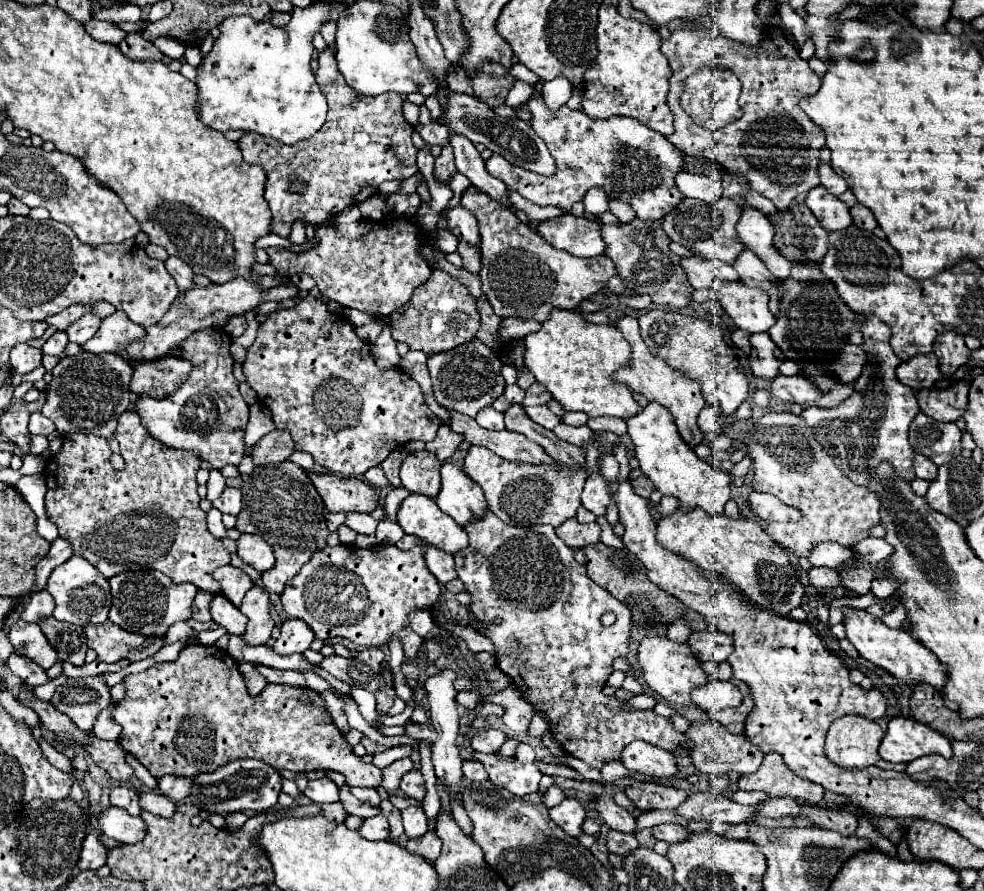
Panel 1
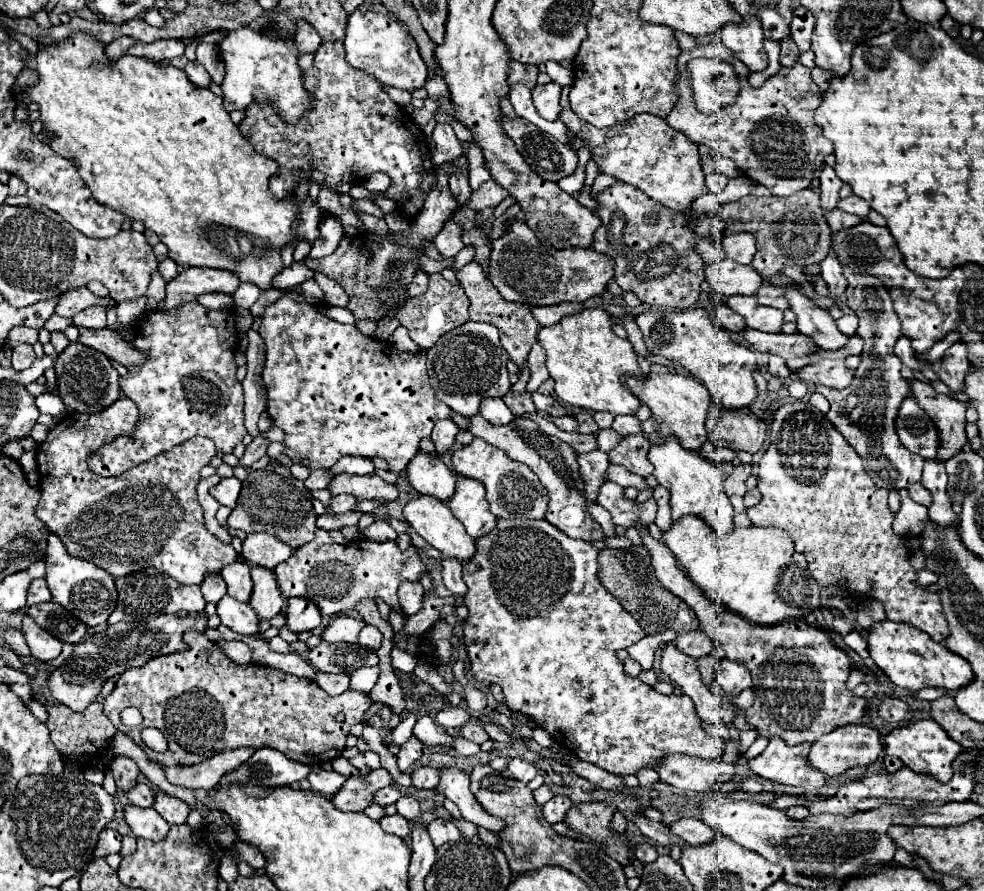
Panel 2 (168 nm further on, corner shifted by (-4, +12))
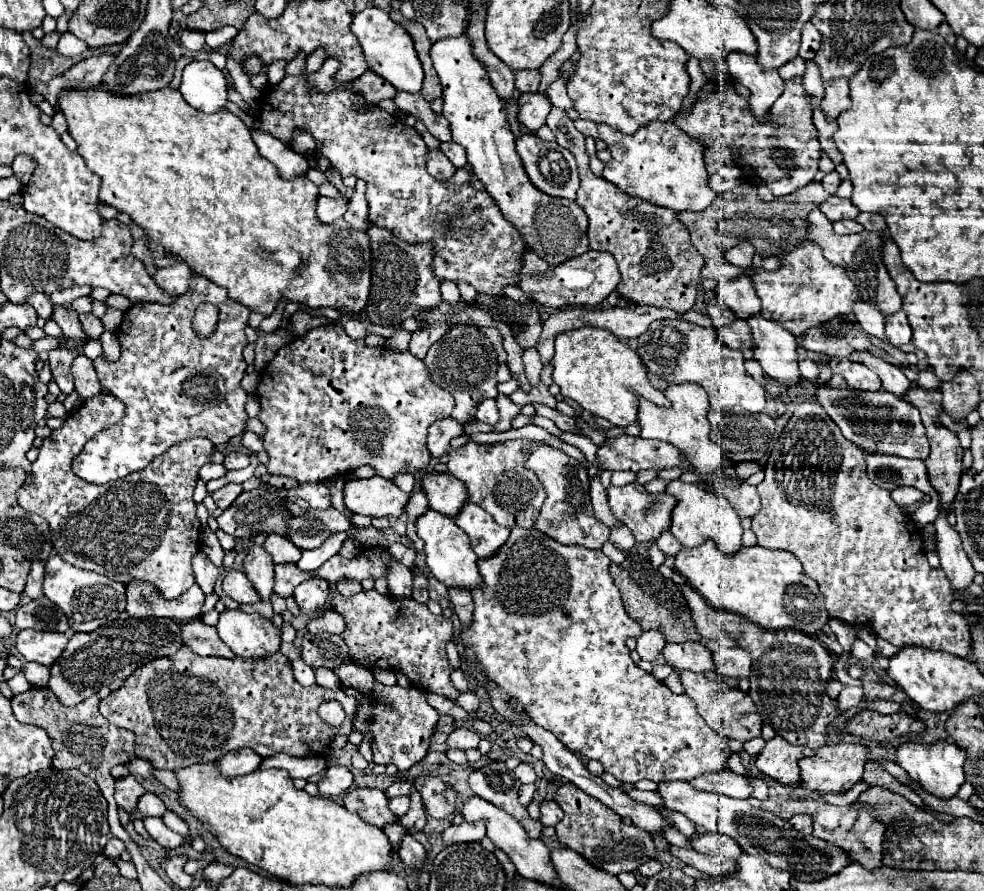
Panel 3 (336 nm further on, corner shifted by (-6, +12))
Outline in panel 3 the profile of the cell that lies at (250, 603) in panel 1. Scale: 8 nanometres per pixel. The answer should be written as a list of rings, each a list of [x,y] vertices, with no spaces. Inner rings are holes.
[[[251,546],[243,560],[243,570],[247,578],[253,582],[261,600],[269,602],[269,596],[273,594],[273,574],[275,574],[269,552],[265,552],[263,546]]]

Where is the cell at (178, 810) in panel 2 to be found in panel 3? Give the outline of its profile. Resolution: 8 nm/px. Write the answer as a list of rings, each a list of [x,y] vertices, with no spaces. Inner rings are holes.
[[[167,812],[167,814],[163,816],[163,822],[165,822],[165,826],[167,826],[167,828],[171,828],[173,832],[181,834],[183,838],[187,838],[189,828],[187,828],[187,824],[185,824],[185,822],[183,822],[179,816],[175,816],[173,812]]]

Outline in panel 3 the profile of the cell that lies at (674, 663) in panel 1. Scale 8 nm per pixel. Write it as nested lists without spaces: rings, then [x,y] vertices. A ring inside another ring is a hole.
[[[679,672],[679,678],[685,686],[685,692],[695,700],[701,718],[719,736],[733,738],[739,742],[747,742],[747,740],[761,736],[761,726],[763,726],[761,714],[757,712],[757,706],[753,704],[751,696],[747,692],[741,692],[739,686],[737,686],[737,696],[727,696],[727,694],[731,694],[731,686],[727,682],[715,682],[715,680],[705,678],[703,674],[695,674],[695,672]]]

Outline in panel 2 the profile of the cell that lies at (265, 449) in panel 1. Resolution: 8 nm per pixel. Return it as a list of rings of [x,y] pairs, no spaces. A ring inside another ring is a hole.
[[[263,434],[255,436],[253,442],[247,446],[245,456],[239,460],[239,464],[241,464],[241,466],[251,466],[253,462],[261,460],[263,456],[267,456],[267,448],[269,448],[269,444],[271,444],[271,442],[269,442]]]

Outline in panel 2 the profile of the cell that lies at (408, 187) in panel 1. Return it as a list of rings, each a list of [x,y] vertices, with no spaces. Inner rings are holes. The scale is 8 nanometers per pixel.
[[[437,122],[431,138],[433,138],[435,144],[437,144],[435,152],[432,152],[431,155],[432,163],[435,164],[435,166],[439,166],[439,164],[443,164],[443,162],[449,162],[449,160],[453,160],[453,158],[457,158],[457,156],[463,154],[463,146],[461,146],[461,142],[457,140],[451,124]]]

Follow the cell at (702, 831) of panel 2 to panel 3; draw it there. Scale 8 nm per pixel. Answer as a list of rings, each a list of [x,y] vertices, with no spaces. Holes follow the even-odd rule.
[[[699,834],[697,838],[691,838],[691,844],[697,852],[701,854],[711,854],[711,856],[727,856],[737,860],[737,856],[743,852],[733,838],[725,834]]]

